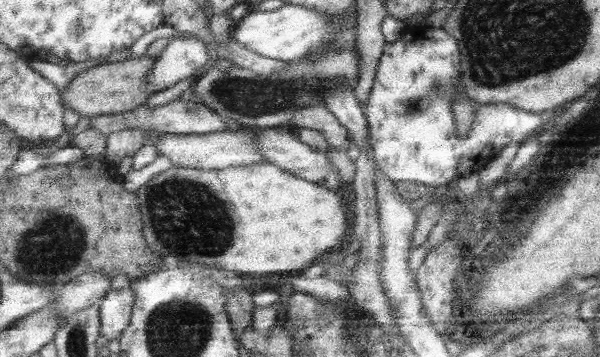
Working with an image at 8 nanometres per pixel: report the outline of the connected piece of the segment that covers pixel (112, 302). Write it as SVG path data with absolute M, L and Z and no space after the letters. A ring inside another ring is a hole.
M130 280L126 288L109 291L107 296L100 300L101 331L108 341L119 339L131 324L137 299L132 286L135 281L137 280Z

